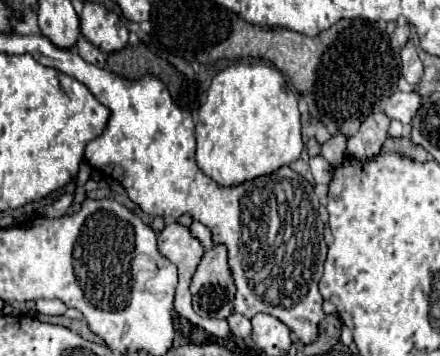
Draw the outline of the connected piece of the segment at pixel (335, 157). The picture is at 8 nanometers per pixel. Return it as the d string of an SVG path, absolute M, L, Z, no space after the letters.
M336 133L326 143L322 143L322 157L332 165L340 163L344 159L344 153L346 153L346 137L342 133Z

